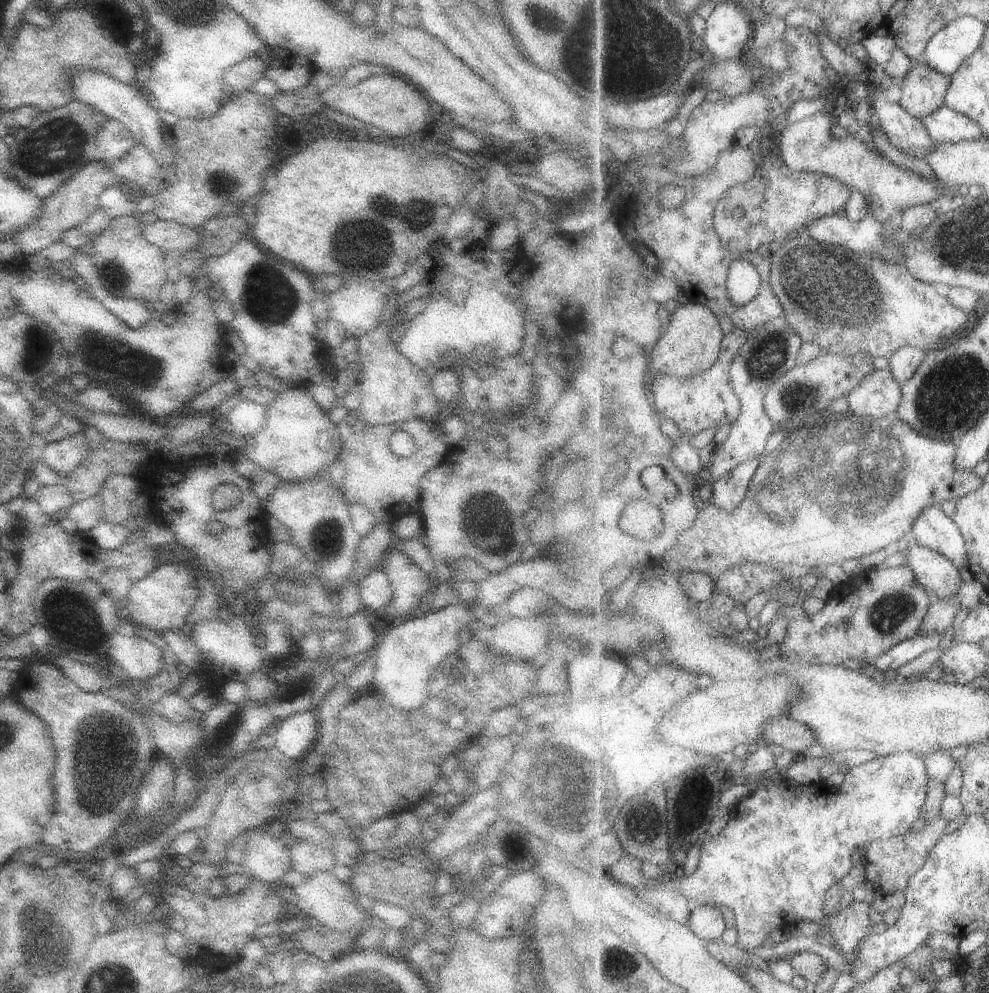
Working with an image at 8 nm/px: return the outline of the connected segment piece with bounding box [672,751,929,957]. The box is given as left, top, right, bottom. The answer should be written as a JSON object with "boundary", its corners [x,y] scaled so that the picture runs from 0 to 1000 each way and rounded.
{"boundary":[[[912,756],[903,760],[889,760],[884,765],[860,773],[857,783],[847,794],[837,792],[805,792],[797,790],[793,778],[774,780],[768,792],[758,804],[750,806],[738,830],[712,850],[710,866],[706,876],[690,888],[679,888],[681,896],[696,904],[706,904],[710,910],[736,912],[745,922],[747,947],[744,949],[752,958],[761,959],[772,954],[788,938],[804,936],[809,927],[821,925],[830,927],[835,939],[846,948],[846,953],[858,964],[866,961],[869,953],[882,941],[880,909],[863,907],[857,914],[842,921],[834,918],[834,904],[841,892],[850,889],[861,876],[866,854],[876,852],[888,844],[899,845],[920,836],[932,821],[939,803],[939,779],[937,766],[925,757]]]}

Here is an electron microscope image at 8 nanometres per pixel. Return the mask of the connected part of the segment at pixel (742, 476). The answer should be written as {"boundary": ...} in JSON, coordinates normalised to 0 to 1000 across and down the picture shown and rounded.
{"boundary":[[[770,461],[760,462],[749,467],[737,478],[725,482],[721,486],[721,498],[718,504],[733,515],[742,516],[754,504],[755,497]]]}

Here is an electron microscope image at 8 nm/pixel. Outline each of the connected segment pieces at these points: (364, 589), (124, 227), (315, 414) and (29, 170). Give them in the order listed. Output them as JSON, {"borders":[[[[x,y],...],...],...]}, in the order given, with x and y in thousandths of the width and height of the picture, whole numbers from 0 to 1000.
{"borders":[[[[380,574],[369,580],[364,587],[364,596],[370,612],[390,614],[398,604],[398,593],[388,574]]],[[[116,220],[92,244],[92,252],[101,284],[111,296],[124,301],[138,301],[143,305],[162,302],[162,290],[168,284],[170,272],[167,269],[168,255],[146,240],[144,222]]],[[[290,390],[269,410],[270,420],[266,430],[248,441],[243,460],[253,461],[262,474],[271,473],[279,479],[279,484],[289,486],[316,482],[336,469],[346,453],[347,443],[343,431],[332,420],[332,415],[317,403],[309,390]]],[[[75,101],[53,112],[42,112],[26,129],[14,136],[14,147],[10,148],[11,174],[22,188],[35,194],[38,199],[47,201],[60,190],[67,181],[75,177],[82,169],[97,160],[98,135],[110,120],[100,109]]]]}

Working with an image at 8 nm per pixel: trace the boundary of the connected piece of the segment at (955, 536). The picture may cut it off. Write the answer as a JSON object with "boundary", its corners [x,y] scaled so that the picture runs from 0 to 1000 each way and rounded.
{"boundary":[[[950,510],[937,512],[922,535],[930,549],[957,559],[970,573],[981,578],[982,561],[978,544],[970,528]]]}

